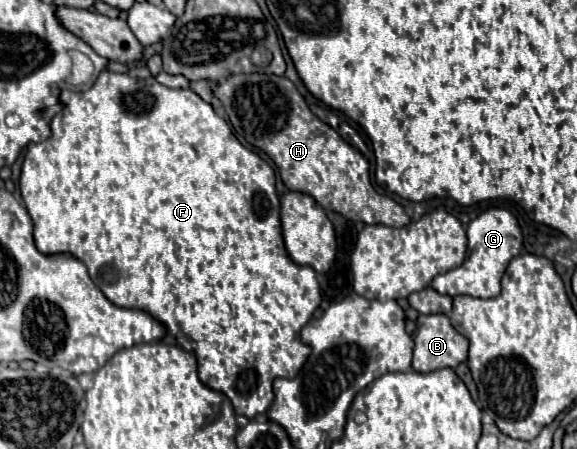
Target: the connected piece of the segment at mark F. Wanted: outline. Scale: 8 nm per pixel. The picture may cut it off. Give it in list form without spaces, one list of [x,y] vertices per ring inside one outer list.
[[[103,70],[91,90],[71,92],[61,90],[59,94],[61,110],[51,118],[51,138],[41,144],[29,144],[23,170],[21,170],[21,196],[25,208],[35,224],[35,246],[43,254],[71,254],[81,260],[95,286],[121,308],[145,310],[157,318],[169,334],[177,338],[181,348],[195,352],[199,360],[199,378],[211,390],[225,394],[235,412],[247,418],[263,414],[273,402],[273,380],[275,378],[295,378],[299,368],[309,356],[309,346],[301,342],[301,328],[311,318],[313,310],[321,304],[319,282],[311,266],[295,264],[283,244],[281,222],[279,222],[279,196],[275,192],[273,168],[259,158],[255,152],[247,150],[231,132],[229,124],[217,116],[211,104],[207,104],[193,90],[175,90],[159,84],[153,76],[147,80],[131,78],[129,74],[117,74]]]

